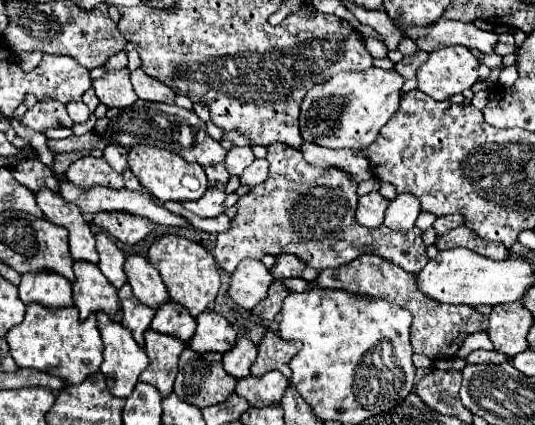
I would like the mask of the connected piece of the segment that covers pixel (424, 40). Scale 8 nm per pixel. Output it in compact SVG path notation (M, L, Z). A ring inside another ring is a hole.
M439 20L427 28L415 28L415 26L401 26L401 28L405 28L411 40L425 52L433 52L443 46L461 44L491 54L499 38L495 32L485 32L475 28L473 24L463 24L455 20Z

